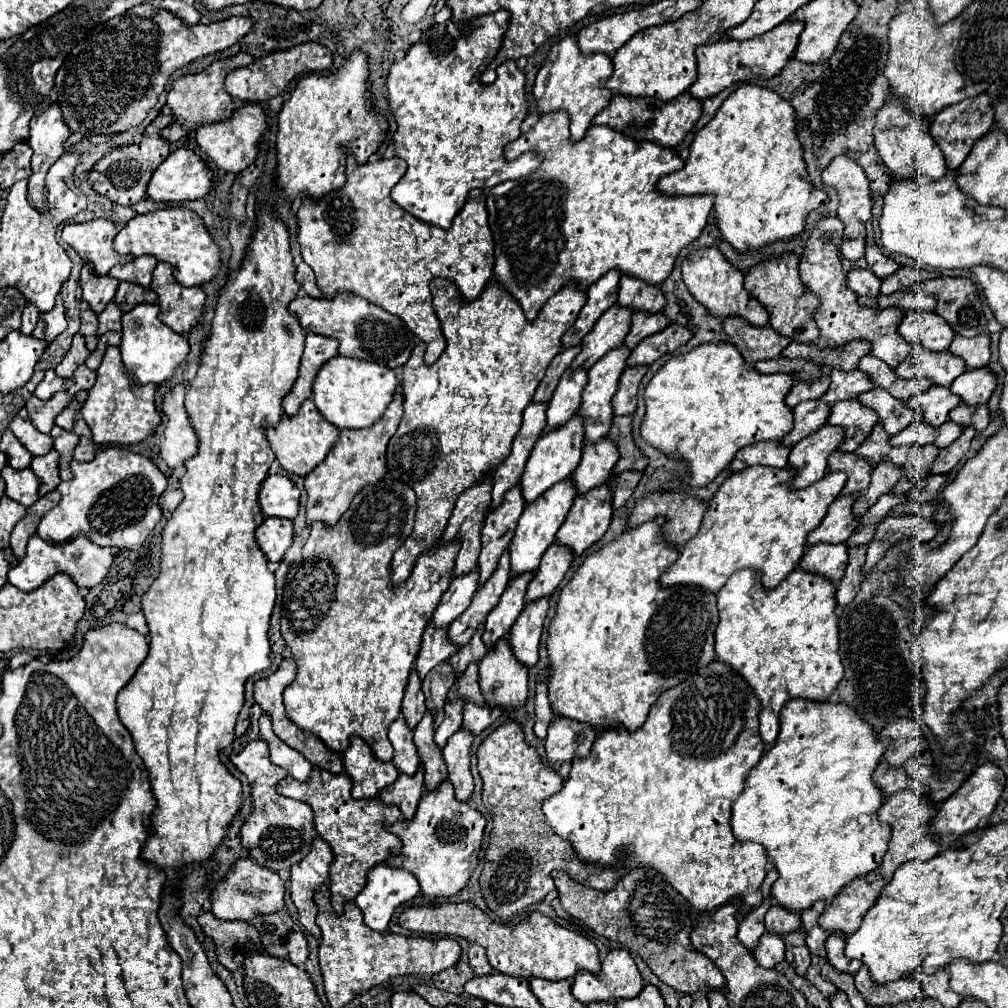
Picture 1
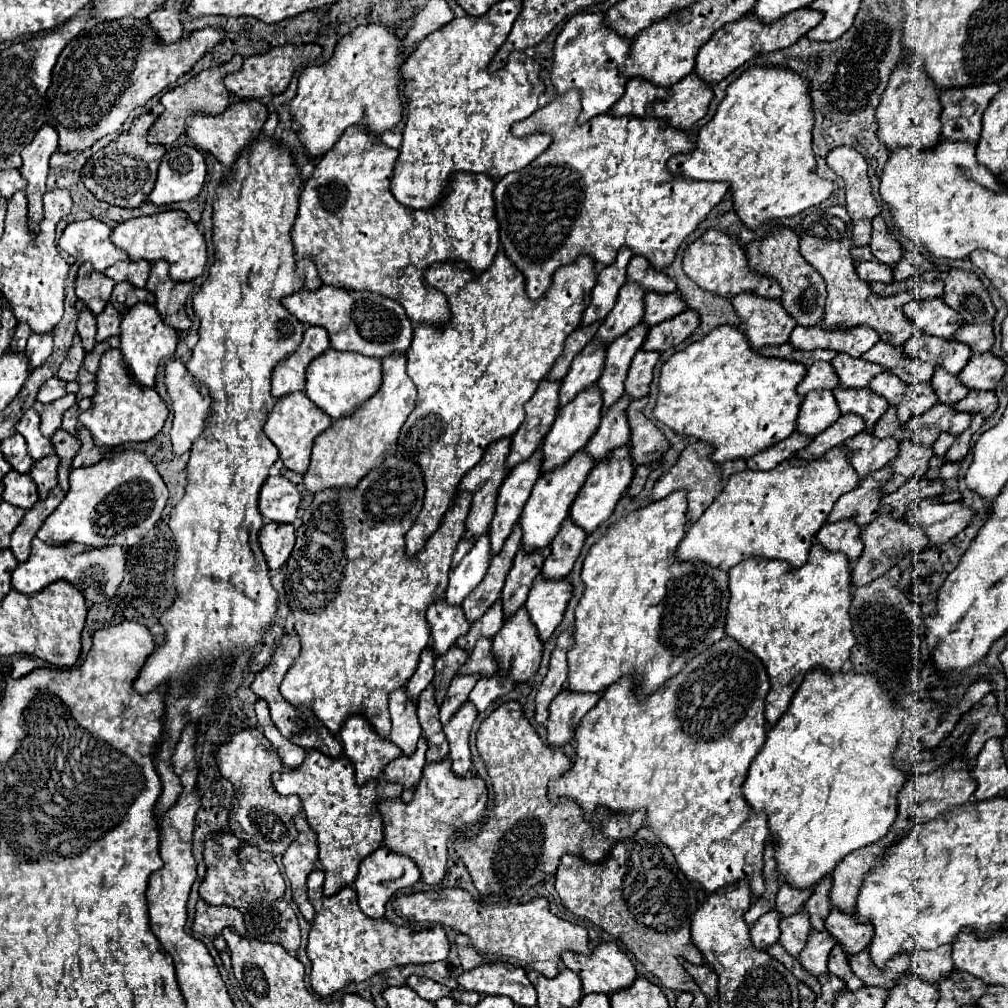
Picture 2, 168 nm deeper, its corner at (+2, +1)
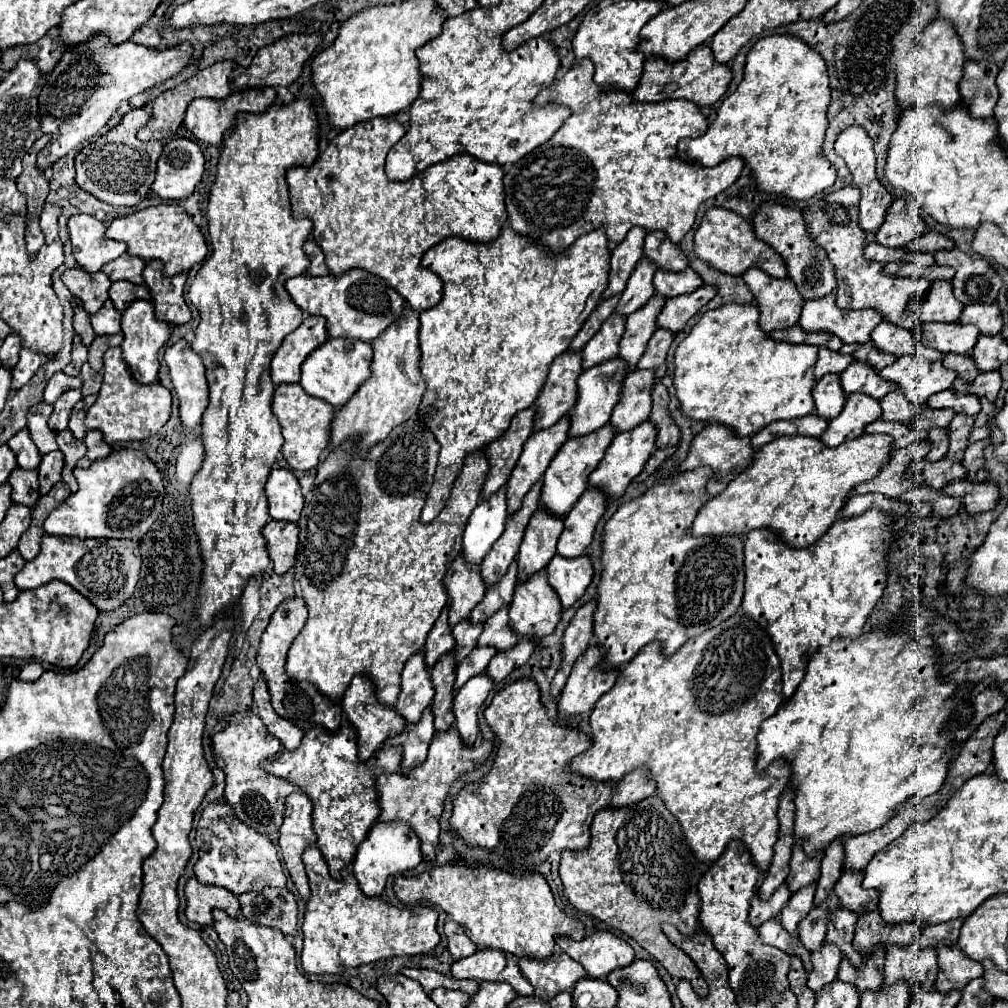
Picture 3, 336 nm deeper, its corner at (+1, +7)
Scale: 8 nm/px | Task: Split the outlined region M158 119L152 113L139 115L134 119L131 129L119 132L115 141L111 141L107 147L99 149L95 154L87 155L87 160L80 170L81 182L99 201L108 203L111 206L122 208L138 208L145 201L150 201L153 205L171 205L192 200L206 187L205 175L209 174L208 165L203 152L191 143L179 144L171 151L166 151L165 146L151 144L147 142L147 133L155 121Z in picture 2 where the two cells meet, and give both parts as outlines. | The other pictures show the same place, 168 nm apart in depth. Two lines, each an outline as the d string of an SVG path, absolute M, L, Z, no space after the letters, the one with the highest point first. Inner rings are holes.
M148 112L139 115L134 119L131 129L119 132L114 139L115 141L111 141L109 145L106 145L107 147L99 149L95 154L87 155L87 160L80 170L81 182L99 201L108 203L111 206L131 209L138 208L142 203L148 201L149 194L151 194L156 182L158 165L160 165L166 152L165 146L147 142L147 133L157 119L158 117Z
M191 143L179 144L163 155L148 200L160 206L192 200L206 187L207 174L203 152Z

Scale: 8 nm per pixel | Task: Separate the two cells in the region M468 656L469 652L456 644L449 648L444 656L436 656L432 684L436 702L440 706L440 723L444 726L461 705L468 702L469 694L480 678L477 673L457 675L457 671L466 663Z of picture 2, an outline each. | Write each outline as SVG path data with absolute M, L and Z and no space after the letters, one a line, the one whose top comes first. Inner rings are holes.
M456 644L449 648L448 652L444 653L444 656L436 656L435 675L432 684L438 706L443 704L453 677L466 663L468 656L469 652Z
M477 673L453 677L443 704L440 705L440 723L445 726L452 719L454 713L461 708L461 705L468 702L469 694L479 678L480 675Z

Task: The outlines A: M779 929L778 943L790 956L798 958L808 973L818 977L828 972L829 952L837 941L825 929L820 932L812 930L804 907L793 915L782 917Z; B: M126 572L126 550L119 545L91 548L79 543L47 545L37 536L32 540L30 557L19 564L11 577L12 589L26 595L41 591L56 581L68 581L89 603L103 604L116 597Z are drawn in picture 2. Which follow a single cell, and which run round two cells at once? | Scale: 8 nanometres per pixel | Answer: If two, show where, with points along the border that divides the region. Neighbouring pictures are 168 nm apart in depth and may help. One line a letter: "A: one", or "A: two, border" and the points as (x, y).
A: two, border (811, 929), (808, 932), (804, 946), (798, 953), (798, 957)
B: one

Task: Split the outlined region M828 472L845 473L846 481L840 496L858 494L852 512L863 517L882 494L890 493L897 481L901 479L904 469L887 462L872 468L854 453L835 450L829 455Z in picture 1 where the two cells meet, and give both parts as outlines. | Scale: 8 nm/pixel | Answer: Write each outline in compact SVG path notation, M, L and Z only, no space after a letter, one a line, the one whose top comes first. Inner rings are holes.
M835 450L829 455L828 472L845 473L846 481L840 496L861 495L869 487L872 467L854 453Z
M887 462L880 463L872 468L869 487L855 499L852 512L859 517L863 517L882 494L890 493L897 481L901 479L902 473L904 473L902 467Z

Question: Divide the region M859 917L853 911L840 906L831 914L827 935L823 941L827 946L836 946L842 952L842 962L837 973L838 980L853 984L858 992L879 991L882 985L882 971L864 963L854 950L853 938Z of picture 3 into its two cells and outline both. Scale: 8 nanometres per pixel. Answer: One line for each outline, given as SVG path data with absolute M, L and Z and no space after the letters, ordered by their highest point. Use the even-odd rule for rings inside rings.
M840 906L837 911L831 914L827 935L823 941L827 946L836 946L842 952L842 956L847 958L851 966L859 969L863 965L862 957L854 950L853 938L855 926L859 917L853 911Z
M845 957L840 962L837 978L844 983L856 986L860 994L866 991L879 991L883 986L882 971L874 969L869 963L863 963L859 969L856 969L847 962Z

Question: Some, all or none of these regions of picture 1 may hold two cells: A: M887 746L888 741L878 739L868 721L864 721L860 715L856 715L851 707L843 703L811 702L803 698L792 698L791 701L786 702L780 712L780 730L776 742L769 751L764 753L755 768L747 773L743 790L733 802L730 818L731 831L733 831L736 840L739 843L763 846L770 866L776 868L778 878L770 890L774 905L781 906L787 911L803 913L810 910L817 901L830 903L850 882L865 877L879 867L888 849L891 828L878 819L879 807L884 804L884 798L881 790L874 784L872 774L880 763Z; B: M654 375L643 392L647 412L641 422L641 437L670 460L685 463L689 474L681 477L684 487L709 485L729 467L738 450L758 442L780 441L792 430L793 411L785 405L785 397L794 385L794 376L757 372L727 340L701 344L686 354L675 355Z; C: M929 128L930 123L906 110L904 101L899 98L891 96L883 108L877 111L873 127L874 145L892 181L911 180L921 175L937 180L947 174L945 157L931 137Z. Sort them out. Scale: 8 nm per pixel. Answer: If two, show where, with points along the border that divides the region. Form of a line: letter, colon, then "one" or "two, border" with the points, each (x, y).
A: one
B: one
C: one

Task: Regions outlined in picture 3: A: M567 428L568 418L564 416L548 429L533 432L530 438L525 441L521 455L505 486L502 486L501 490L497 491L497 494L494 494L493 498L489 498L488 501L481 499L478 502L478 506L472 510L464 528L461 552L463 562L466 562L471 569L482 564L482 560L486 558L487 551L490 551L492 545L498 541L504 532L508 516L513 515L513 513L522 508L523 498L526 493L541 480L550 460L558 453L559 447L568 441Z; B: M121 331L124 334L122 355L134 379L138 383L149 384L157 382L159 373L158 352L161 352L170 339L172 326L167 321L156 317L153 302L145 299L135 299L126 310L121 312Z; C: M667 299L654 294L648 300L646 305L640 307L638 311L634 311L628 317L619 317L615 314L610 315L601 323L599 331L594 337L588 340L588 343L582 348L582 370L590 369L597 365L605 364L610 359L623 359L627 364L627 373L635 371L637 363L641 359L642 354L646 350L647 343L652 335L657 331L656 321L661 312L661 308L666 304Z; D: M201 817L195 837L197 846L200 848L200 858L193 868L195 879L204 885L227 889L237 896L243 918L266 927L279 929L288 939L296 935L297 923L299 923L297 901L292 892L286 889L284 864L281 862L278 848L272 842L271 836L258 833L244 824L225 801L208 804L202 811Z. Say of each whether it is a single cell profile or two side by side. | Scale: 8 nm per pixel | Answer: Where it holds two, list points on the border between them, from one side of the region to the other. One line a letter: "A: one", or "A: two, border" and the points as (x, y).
A: two, border (505, 486), (503, 497), (508, 515)
B: one
C: two, border (625, 318), (624, 329), (618, 342), (617, 356)
D: two, border (285, 888), (267, 887), (258, 891), (250, 890), (237, 896)

